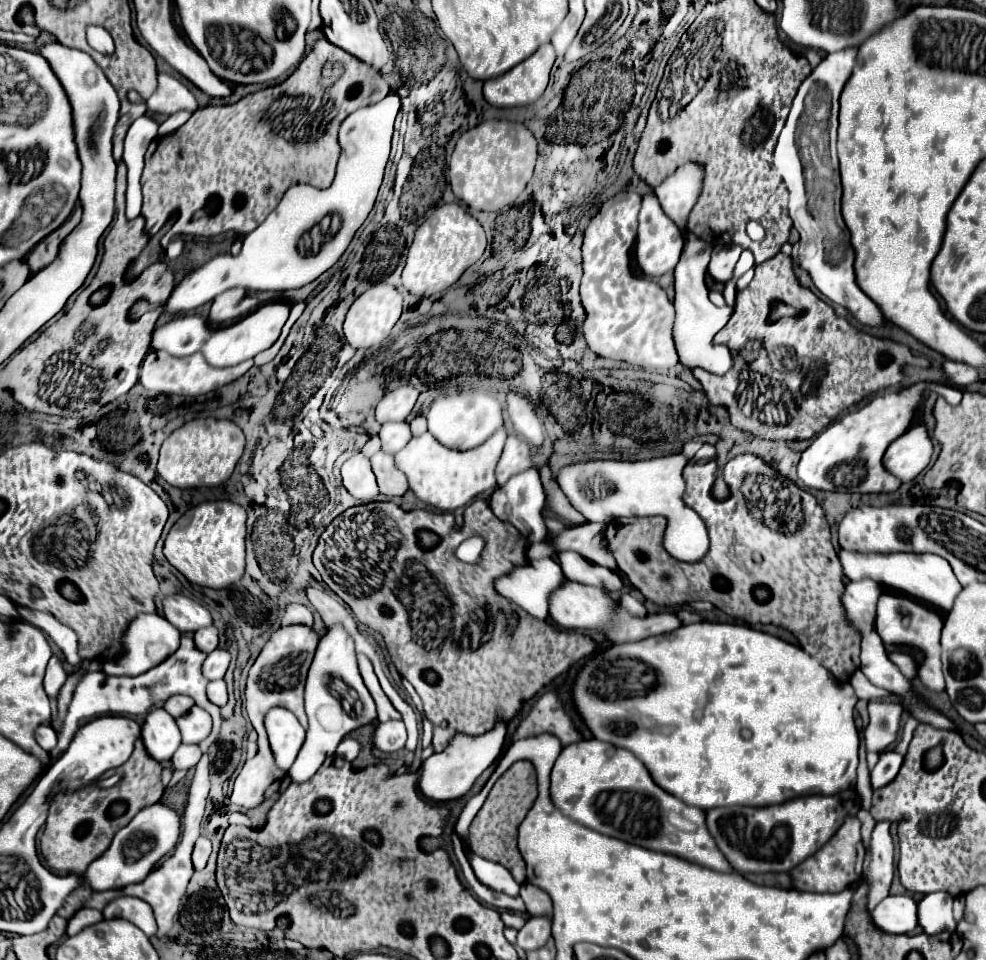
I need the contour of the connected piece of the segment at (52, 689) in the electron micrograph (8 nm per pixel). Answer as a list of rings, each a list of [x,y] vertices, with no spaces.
[[[51,656],[49,660],[49,666],[47,666],[47,674],[45,674],[45,682],[43,682],[43,688],[45,688],[45,694],[49,698],[57,698],[63,684],[67,680],[67,672],[63,670],[61,666],[61,660],[57,656]]]

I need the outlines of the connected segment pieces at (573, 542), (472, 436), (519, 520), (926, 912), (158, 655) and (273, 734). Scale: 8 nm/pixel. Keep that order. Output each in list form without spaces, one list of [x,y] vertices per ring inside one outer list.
[[[587,522],[583,526],[573,526],[569,530],[563,530],[559,534],[551,534],[549,540],[555,544],[557,552],[563,550],[575,550],[581,556],[585,556],[587,560],[617,570],[615,558],[607,548],[607,540],[605,540],[605,526],[597,524],[597,522]]]
[[[461,392],[453,396],[441,396],[431,402],[427,410],[429,420],[429,432],[449,448],[457,450],[469,450],[473,446],[479,446],[497,430],[497,426],[503,424],[503,410],[497,398],[485,394],[485,392]]]
[[[531,468],[531,470],[525,470],[525,472],[511,476],[501,488],[497,488],[493,492],[491,510],[501,522],[513,524],[521,532],[521,536],[525,536],[525,540],[529,544],[535,544],[542,541],[547,533],[547,527],[545,523],[542,523],[542,510],[545,507],[545,500],[546,496],[541,480],[539,480],[539,472]]]
[[[943,892],[925,894],[917,902],[917,924],[923,928],[925,934],[937,934],[937,932],[955,932],[955,920],[953,920],[953,898]]]
[[[137,614],[125,628],[121,642],[123,642],[123,654],[117,662],[105,662],[103,672],[105,674],[143,674],[157,664],[161,664],[165,658],[169,658],[179,648],[179,630],[169,624],[159,614]]]
[[[277,706],[265,714],[265,730],[269,736],[269,746],[275,756],[277,768],[287,772],[303,746],[305,740],[303,726],[299,724],[291,710]]]

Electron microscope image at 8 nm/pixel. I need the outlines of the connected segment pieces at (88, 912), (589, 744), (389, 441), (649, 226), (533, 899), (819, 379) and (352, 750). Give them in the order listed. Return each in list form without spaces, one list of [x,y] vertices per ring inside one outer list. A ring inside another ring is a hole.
[[[81,908],[81,910],[77,910],[77,912],[67,920],[67,936],[81,932],[85,926],[97,924],[97,920],[99,920],[99,922],[103,920],[103,914],[101,914],[99,910],[93,910],[93,908]]]
[[[595,738],[579,740],[561,750],[551,774],[553,804],[579,824],[647,850],[675,854],[711,870],[733,872],[729,862],[725,862],[725,856],[717,850],[713,836],[705,826],[705,812],[701,808],[687,806],[679,798],[661,790],[649,776],[643,762],[637,760],[629,750]],[[671,812],[681,814],[697,828],[693,832],[675,828],[669,822]]]
[[[387,422],[381,426],[379,436],[383,442],[383,450],[395,454],[411,440],[411,430],[407,422]]]
[[[645,194],[641,212],[639,212],[639,234],[637,234],[637,264],[645,276],[663,276],[673,270],[679,262],[683,250],[683,232],[665,216],[661,206],[657,204],[655,194]]]
[[[523,884],[521,886],[521,898],[525,902],[529,916],[545,916],[545,918],[551,920],[551,916],[553,916],[551,898],[543,890],[539,890],[531,884]]]
[[[779,252],[777,256],[773,256],[763,264],[757,264],[753,280],[745,290],[739,290],[735,298],[737,314],[741,314],[741,310],[753,310],[753,306],[757,306],[757,310],[771,310],[775,302],[793,306],[799,312],[793,318],[779,318],[775,322],[765,318],[765,330],[761,330],[761,342],[769,346],[769,374],[777,374],[777,378],[781,378],[781,390],[785,390],[785,394],[781,394],[781,398],[785,398],[785,406],[781,406],[781,410],[777,410],[777,406],[769,406],[769,414],[761,418],[761,414],[757,414],[757,406],[749,402],[749,390],[741,390],[741,370],[731,370],[731,374],[725,376],[713,376],[703,370],[693,370],[693,376],[701,382],[705,394],[711,394],[711,404],[725,406],[733,426],[743,432],[751,432],[767,440],[809,440],[815,434],[819,434],[831,420],[835,420],[841,414],[841,410],[847,410],[849,406],[861,402],[863,398],[867,398],[877,390],[899,384],[903,380],[901,372],[903,364],[917,364],[921,368],[929,368],[929,360],[911,354],[907,346],[893,342],[889,338],[877,338],[865,334],[853,328],[845,318],[837,318],[829,304],[819,300],[811,290],[799,286],[793,274],[791,258],[783,252]]]
[[[345,738],[345,740],[339,744],[339,748],[337,748],[337,754],[339,754],[343,760],[351,762],[351,760],[355,760],[355,758],[357,758],[359,750],[361,750],[361,746],[359,746],[359,742],[357,742],[357,740]]]

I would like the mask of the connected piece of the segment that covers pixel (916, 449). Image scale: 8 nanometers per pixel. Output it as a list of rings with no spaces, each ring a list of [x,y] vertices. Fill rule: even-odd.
[[[917,424],[909,428],[901,438],[891,442],[883,456],[883,464],[901,482],[911,482],[927,468],[931,454],[933,444],[929,440],[927,428],[923,424]]]

